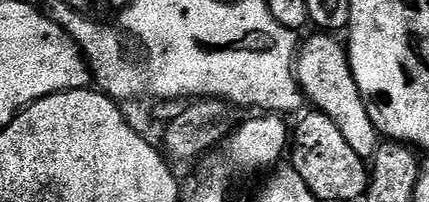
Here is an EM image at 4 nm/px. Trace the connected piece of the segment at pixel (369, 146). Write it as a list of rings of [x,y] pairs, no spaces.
[[[314,33],[316,35],[301,44],[297,54],[294,70],[297,82],[305,98],[312,105],[330,117],[346,138],[354,153],[366,161],[376,154],[380,144],[380,134],[373,122],[370,121],[368,110],[358,93],[357,82],[354,81],[352,67],[349,65],[347,50],[326,33]]]

